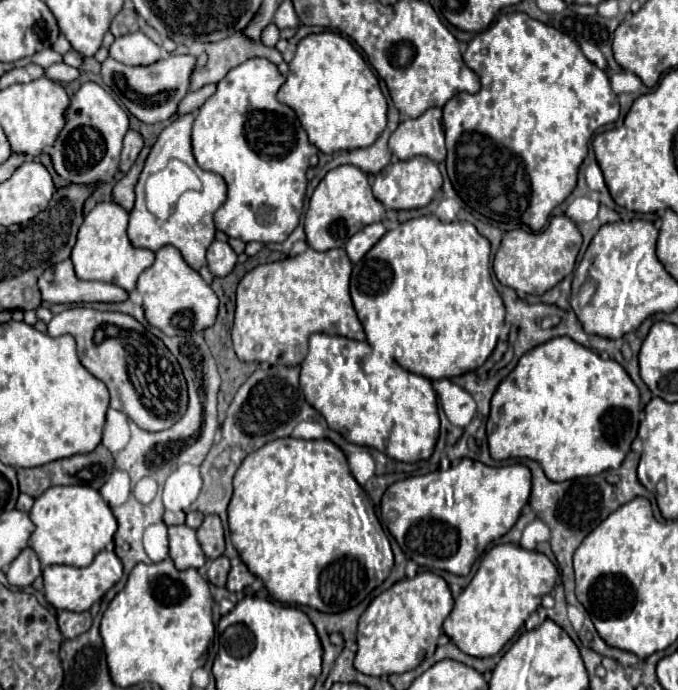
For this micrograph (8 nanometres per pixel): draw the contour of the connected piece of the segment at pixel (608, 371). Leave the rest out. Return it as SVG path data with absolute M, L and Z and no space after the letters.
M550 339L520 357L512 375L500 383L492 397L488 417L488 445L496 461L508 457L528 457L542 465L552 481L574 477L592 477L606 469L618 469L638 435L640 391L628 377L626 369L614 359L602 359L592 349L568 339Z

